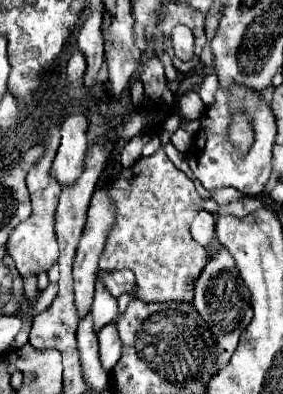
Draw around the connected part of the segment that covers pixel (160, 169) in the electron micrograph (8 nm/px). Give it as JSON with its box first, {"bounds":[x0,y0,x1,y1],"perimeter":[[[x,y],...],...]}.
{"bounds":[99,145,207,303],"perimeter":[[[163,145],[151,157],[141,157],[133,167],[123,169],[119,179],[111,187],[111,197],[117,203],[117,221],[107,237],[105,251],[99,259],[99,269],[117,271],[131,269],[137,277],[137,297],[155,303],[155,301],[191,301],[193,283],[205,267],[207,249],[197,245],[189,233],[189,225],[197,211],[203,209],[203,197],[195,191],[191,179],[179,171],[163,151]]]}

